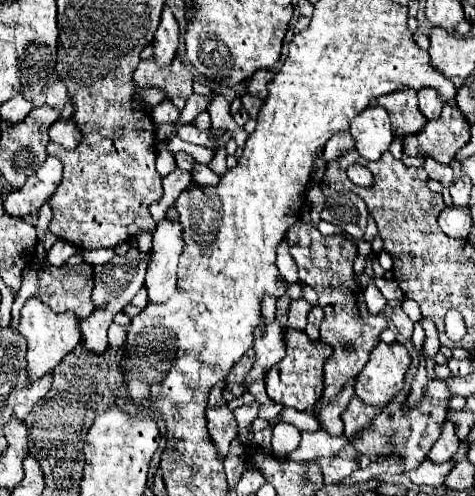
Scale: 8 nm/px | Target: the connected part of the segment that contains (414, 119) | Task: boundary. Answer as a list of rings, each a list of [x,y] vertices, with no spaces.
[[[405,89],[401,93],[389,93],[383,97],[377,97],[371,101],[373,107],[385,107],[391,117],[391,129],[397,139],[407,137],[409,133],[417,133],[421,125],[425,125],[425,117],[419,111],[417,105],[417,93],[411,89]]]

